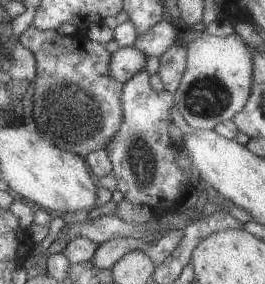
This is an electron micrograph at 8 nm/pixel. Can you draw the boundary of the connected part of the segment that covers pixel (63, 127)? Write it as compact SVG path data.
M33 24L21 34L20 40L37 59L34 116L40 132L52 144L77 156L104 150L122 122L120 96L124 84L112 78L111 54L99 43L96 54L90 54L78 38L64 38L66 46L62 46L58 32L42 31Z

